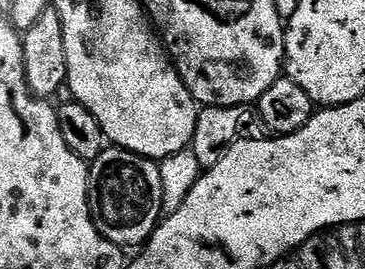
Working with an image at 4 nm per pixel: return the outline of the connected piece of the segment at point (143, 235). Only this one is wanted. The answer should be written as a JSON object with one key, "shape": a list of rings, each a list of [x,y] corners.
{"shape":[[[115,145],[109,146],[88,169],[88,204],[92,220],[105,237],[121,249],[148,242],[161,222],[162,177],[153,160]]]}

